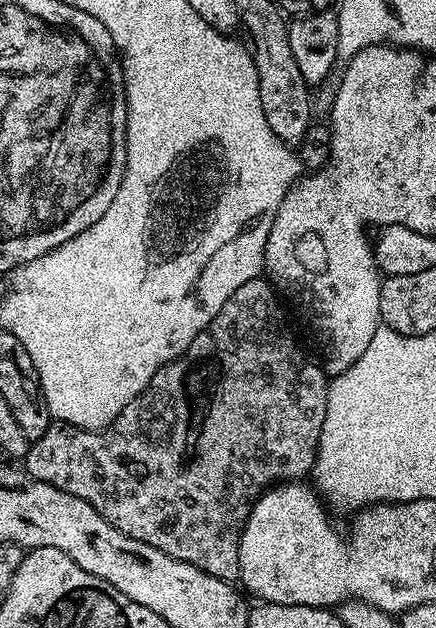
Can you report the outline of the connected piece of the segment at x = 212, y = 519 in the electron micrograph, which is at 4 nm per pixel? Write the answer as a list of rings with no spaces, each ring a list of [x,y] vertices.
[[[265,278],[243,282],[243,286],[239,286],[239,290],[235,290],[235,294],[231,294],[231,298],[227,298],[223,302],[219,314],[215,314],[211,318],[211,322],[207,325],[211,344],[213,344],[211,348],[219,348],[219,352],[217,352],[219,356],[215,358],[215,364],[211,368],[213,374],[209,374],[209,382],[201,380],[199,384],[193,382],[189,386],[191,394],[187,394],[187,398],[185,398],[185,402],[189,402],[189,404],[179,404],[179,416],[175,422],[157,422],[159,424],[157,432],[153,436],[145,436],[149,432],[143,432],[143,430],[147,430],[145,422],[141,422],[141,428],[137,426],[139,420],[135,416],[137,408],[135,408],[133,400],[127,402],[127,406],[114,418],[109,427],[100,430],[76,428],[70,424],[53,422],[50,423],[47,434],[43,434],[43,438],[30,443],[23,461],[24,471],[37,480],[47,482],[67,494],[75,494],[75,498],[83,498],[83,502],[95,506],[95,510],[99,510],[99,514],[103,514],[103,518],[107,518],[107,522],[111,522],[111,526],[115,526],[123,534],[127,534],[139,542],[147,542],[147,546],[155,546],[155,550],[163,550],[163,554],[171,554],[171,558],[191,562],[191,566],[199,566],[199,570],[203,570],[215,578],[230,582],[240,581],[239,546],[241,545],[241,531],[245,528],[253,503],[270,486],[286,482],[301,482],[312,473],[313,463],[317,461],[317,447],[323,430],[323,418],[327,414],[330,377],[322,365],[321,369],[315,361],[308,360],[304,350],[297,345],[297,340],[293,337],[288,322],[285,321],[285,312],[281,309],[281,304],[277,301],[272,287],[274,288],[274,285]]]

